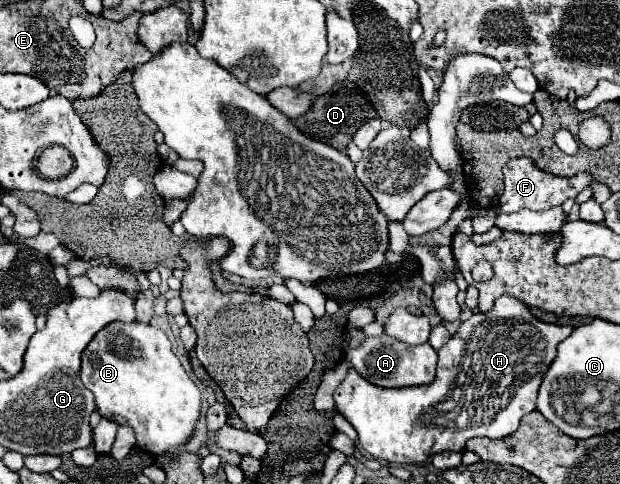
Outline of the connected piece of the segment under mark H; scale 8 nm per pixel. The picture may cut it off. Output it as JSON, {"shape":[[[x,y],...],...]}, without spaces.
{"shape":[[[508,294],[500,296],[490,312],[474,314],[470,320],[462,322],[458,332],[442,346],[442,350],[438,350],[434,382],[412,388],[378,388],[366,382],[358,372],[350,370],[334,394],[336,410],[358,430],[360,444],[372,458],[394,464],[422,464],[444,450],[462,452],[466,442],[474,436],[504,438],[518,430],[522,416],[536,408],[538,388],[542,376],[556,358],[556,346],[570,332],[572,326],[548,324],[534,318],[528,304],[520,298]]]}

